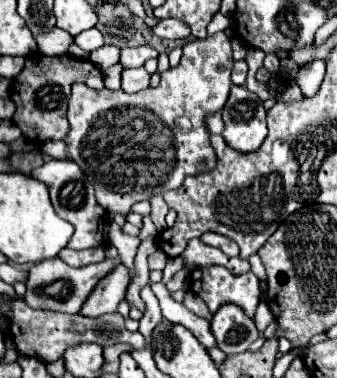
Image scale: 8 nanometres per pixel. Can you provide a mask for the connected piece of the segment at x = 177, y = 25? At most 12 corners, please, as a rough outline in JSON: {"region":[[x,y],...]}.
{"region":[[160,20],[154,34],[168,40],[184,40],[190,30],[184,22]]}

